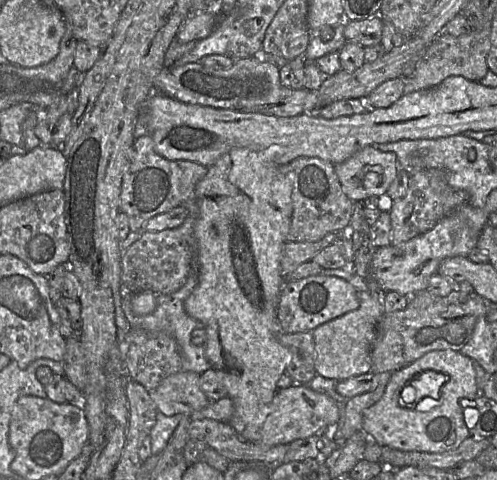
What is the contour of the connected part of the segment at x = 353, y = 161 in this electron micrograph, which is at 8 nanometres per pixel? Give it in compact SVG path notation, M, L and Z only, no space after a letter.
M373 146L334 165L342 190L354 203L385 194L399 170L395 153L381 152Z

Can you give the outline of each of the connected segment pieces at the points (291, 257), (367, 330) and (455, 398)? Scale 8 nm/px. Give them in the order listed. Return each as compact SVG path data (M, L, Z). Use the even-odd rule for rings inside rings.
M332 232L316 242L286 242L281 258L281 275L284 283L290 282L298 266L312 259L324 248L345 237L346 232Z
M355 284L360 300L359 308L330 320L312 331L315 369L317 374L325 378L340 381L371 371L371 350L376 338L378 321L385 310L380 293L373 293L368 288Z
M450 349L433 350L425 353L409 365L394 371L387 383L382 397L374 405L365 410L363 415L363 432L370 440L381 446L389 446L404 451L440 453L457 448L467 437L470 437L469 429L466 427L464 422L460 399L464 398L474 400L479 394L481 394L481 391L479 391L476 384L473 363L474 361L471 358L465 356L460 351ZM426 370L444 373L445 375L448 375L448 379L441 387L440 397L437 399L437 405L432 406L430 410L420 411L415 408L416 405L414 400L403 403L400 401L400 395L402 388L407 382L411 381L416 375Z

